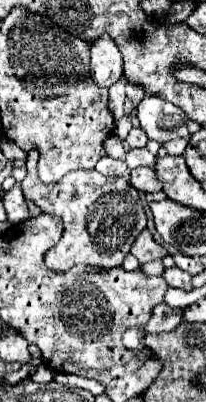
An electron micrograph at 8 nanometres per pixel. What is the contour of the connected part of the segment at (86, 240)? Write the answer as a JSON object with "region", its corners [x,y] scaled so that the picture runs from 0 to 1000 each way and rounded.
{"region":[[[146,376],[126,400],[136,435],[107,450],[117,490],[165,500],[214,530],[282,535],[311,550],[301,595],[214,634],[223,664],[320,674],[359,659],[437,659],[466,669],[592,659],[660,585],[709,565],[709,530],[670,475],[602,440],[505,440],[456,420],[330,430],[282,455],[223,460],[194,450],[175,410],[184,381]]]}

